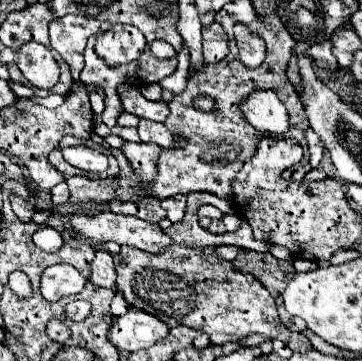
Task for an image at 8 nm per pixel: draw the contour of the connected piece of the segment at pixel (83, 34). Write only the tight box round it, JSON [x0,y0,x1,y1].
[49,16,99,74]

